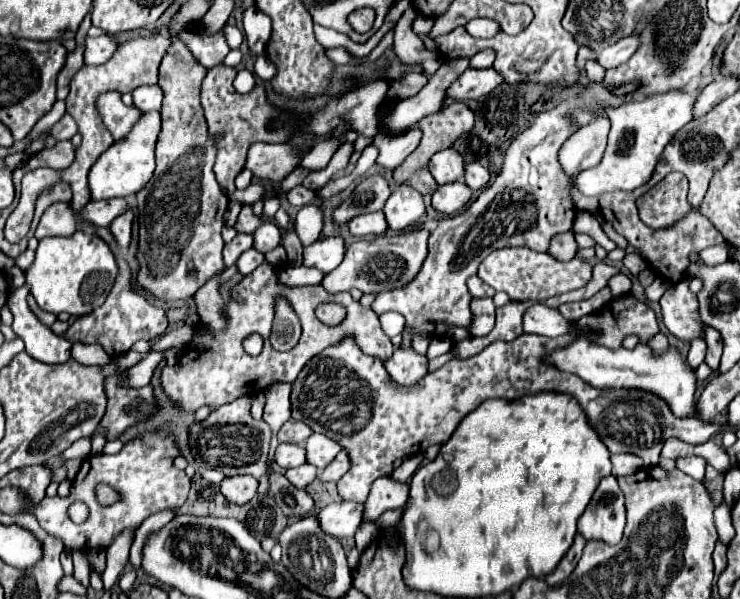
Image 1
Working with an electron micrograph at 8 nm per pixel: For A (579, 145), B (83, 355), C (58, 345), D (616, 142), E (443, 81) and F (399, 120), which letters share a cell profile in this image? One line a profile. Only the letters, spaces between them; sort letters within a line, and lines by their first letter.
A
B
C
D
E F

